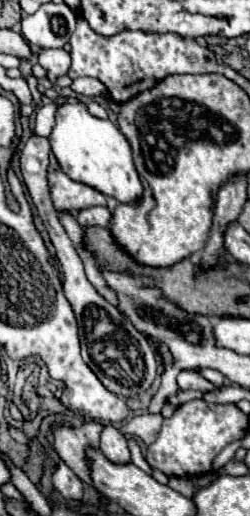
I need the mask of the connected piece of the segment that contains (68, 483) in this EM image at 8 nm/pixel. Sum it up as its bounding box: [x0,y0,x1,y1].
[51,459,83,499]

